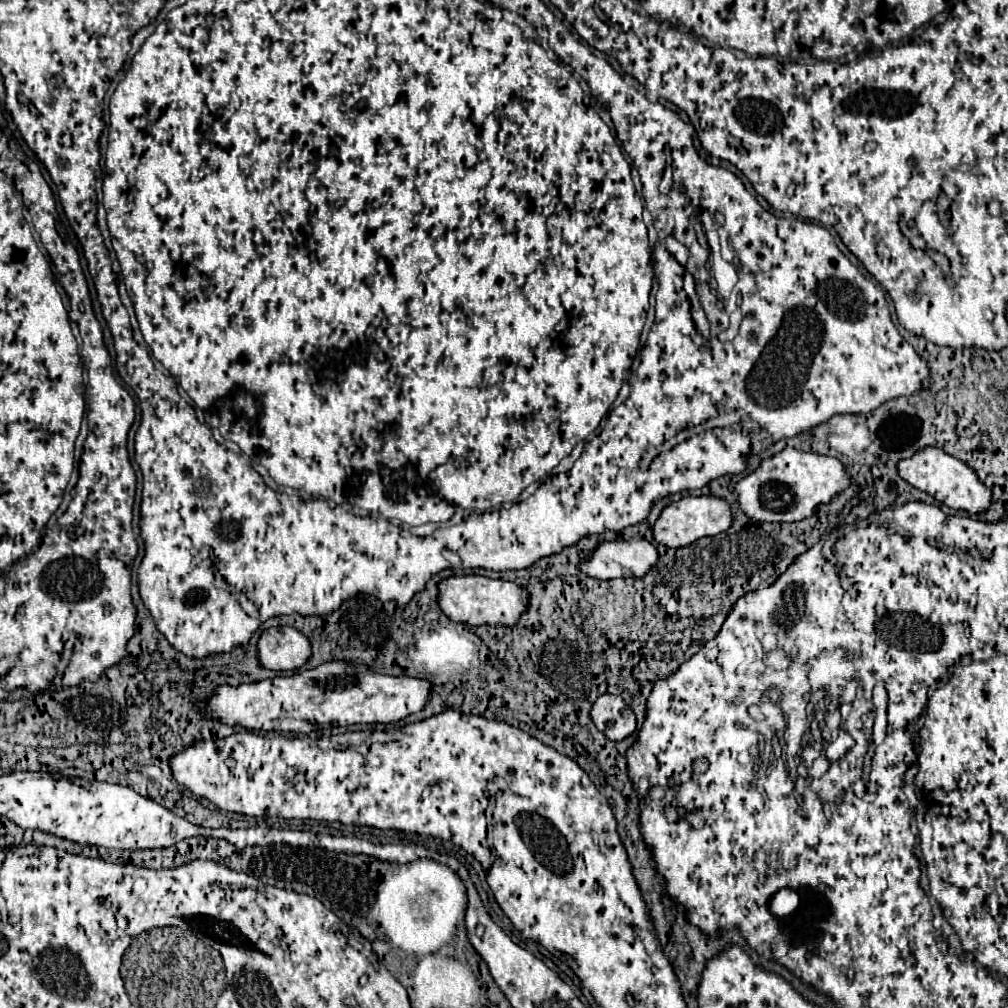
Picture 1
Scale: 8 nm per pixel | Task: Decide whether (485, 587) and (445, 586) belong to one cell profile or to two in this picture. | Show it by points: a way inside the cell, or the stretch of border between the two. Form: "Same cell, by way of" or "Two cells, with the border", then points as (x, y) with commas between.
Same cell, by way of (465, 584)

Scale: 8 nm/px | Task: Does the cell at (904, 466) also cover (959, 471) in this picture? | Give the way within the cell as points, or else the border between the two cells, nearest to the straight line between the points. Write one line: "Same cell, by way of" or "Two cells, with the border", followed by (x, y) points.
Same cell, by way of (926, 456)

